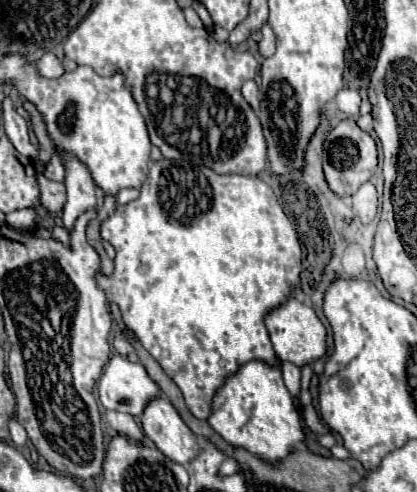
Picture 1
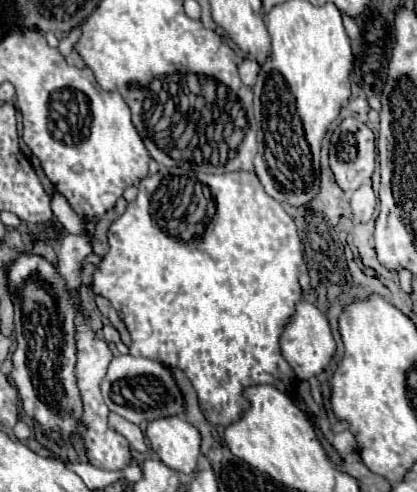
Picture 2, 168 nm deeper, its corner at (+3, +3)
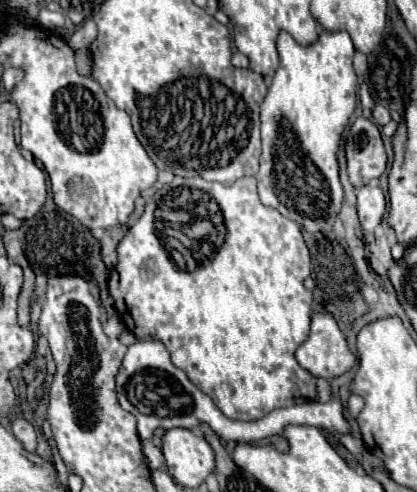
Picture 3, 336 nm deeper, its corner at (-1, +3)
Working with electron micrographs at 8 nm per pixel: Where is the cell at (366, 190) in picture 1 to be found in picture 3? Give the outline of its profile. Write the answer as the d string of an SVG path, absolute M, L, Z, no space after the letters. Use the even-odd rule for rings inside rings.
M367 184L357 190L357 212L359 212L361 226L367 232L373 232L381 224L385 206L387 204L385 204L383 190L377 184Z

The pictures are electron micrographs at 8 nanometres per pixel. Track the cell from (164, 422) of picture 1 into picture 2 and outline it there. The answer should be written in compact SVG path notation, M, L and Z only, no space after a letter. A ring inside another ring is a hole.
M167 416L147 424L151 448L169 468L191 474L197 468L201 436L183 416Z

